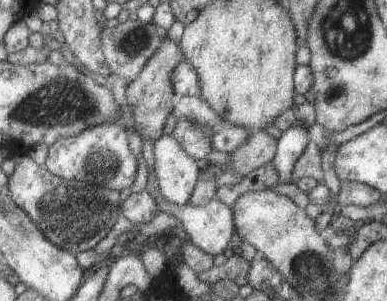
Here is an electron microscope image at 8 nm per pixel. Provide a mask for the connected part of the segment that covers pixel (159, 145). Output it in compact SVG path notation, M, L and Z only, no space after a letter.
M164 135L154 142L154 170L162 197L177 205L190 204L200 179L203 163L194 158L174 135Z

